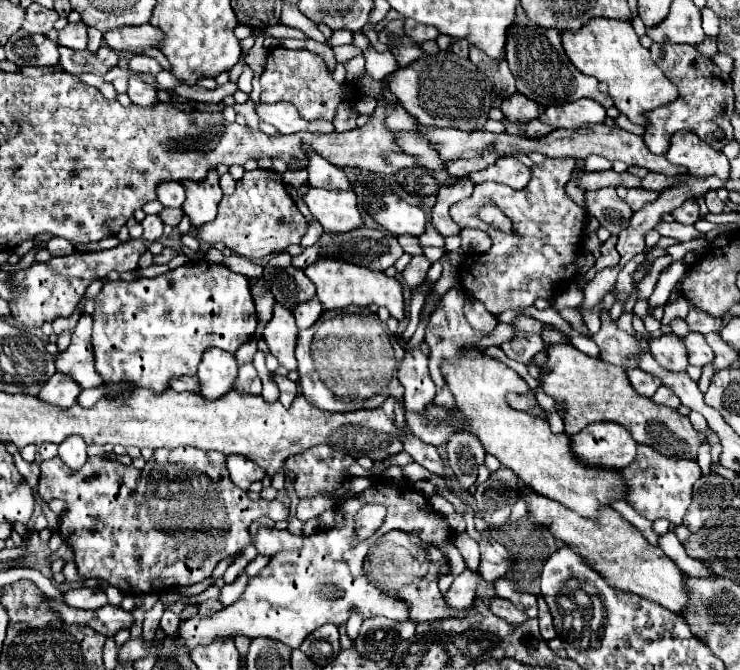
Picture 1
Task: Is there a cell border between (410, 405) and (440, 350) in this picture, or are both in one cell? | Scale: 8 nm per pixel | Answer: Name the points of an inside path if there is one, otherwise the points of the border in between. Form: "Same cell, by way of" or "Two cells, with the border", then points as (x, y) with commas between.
Two cells, with the border (424, 342), (430, 347), (428, 368), (430, 372), (430, 377), (433, 380), (433, 383), (435, 383), (436, 387), (434, 404)

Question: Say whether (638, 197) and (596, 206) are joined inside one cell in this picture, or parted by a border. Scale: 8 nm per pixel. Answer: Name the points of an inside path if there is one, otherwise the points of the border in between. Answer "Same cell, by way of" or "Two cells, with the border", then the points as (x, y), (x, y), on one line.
Two cells, with the border (616, 188), (617, 195), (634, 212)

